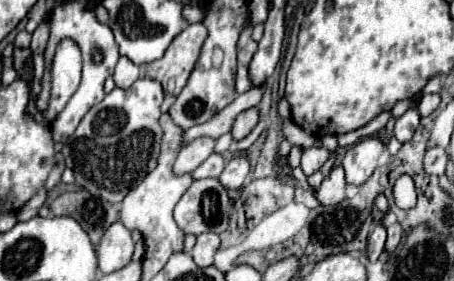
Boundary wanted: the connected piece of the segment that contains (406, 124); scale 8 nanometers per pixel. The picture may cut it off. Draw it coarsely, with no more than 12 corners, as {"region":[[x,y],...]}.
{"region":[[412,105],[396,119],[394,137],[400,143],[410,141],[418,125],[420,113]]}

